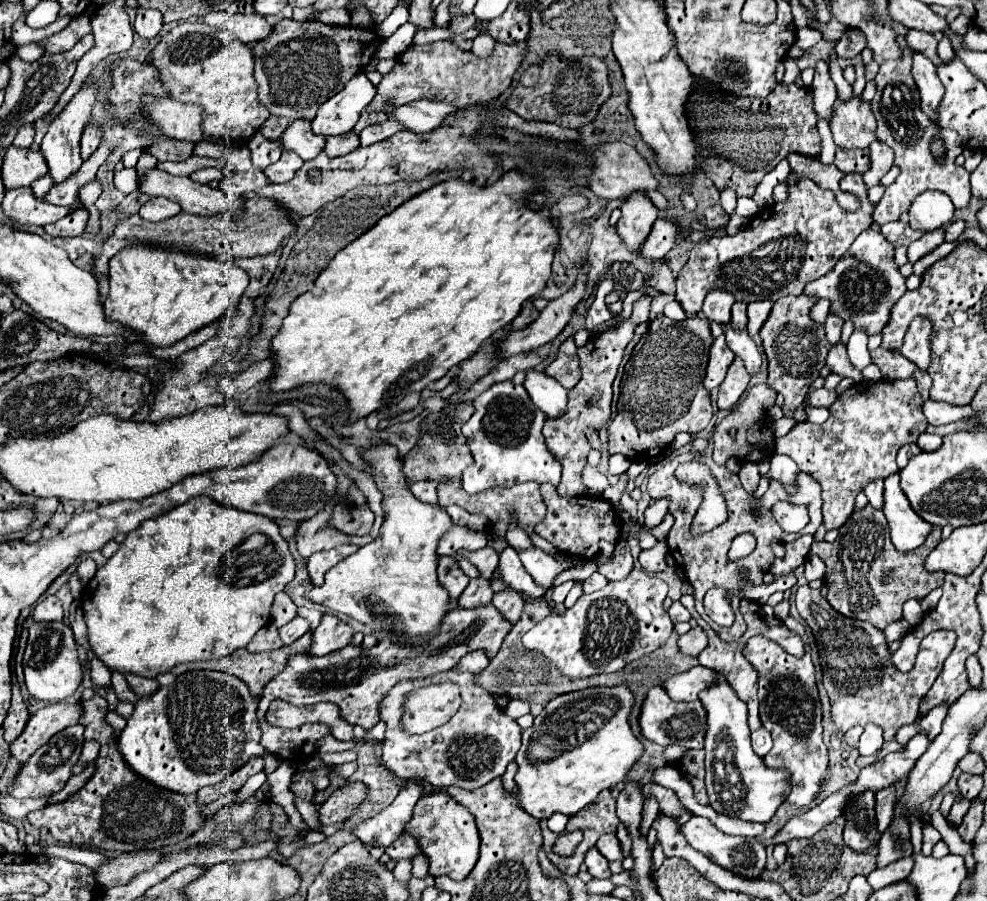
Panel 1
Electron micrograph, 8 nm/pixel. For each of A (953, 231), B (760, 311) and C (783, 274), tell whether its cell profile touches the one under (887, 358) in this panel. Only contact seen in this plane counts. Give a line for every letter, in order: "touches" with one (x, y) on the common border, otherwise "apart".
A: apart
B: apart
C: apart

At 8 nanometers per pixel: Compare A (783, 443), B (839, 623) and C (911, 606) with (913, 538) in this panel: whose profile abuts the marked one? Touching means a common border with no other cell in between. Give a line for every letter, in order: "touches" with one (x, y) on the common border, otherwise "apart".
A: touches (890, 475)
B: apart
C: apart

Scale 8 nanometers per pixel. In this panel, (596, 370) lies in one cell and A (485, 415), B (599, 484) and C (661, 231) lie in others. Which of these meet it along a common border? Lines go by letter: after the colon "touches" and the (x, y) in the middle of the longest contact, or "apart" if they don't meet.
A: touches (552, 453)
B: touches (581, 478)
C: apart

